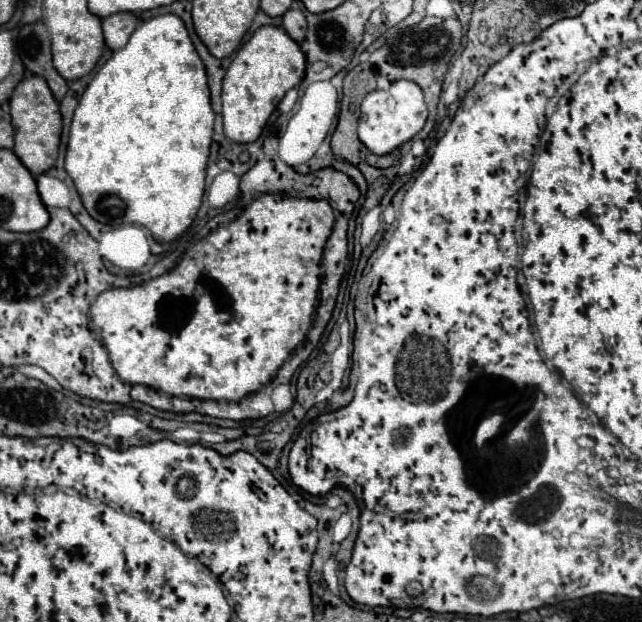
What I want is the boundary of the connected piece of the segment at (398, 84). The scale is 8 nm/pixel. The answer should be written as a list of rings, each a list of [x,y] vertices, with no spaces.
[[[395,81],[387,91],[371,91],[361,101],[361,117],[359,117],[359,139],[363,145],[375,153],[385,155],[411,137],[415,137],[423,129],[427,121],[427,105],[421,93],[421,87],[413,81]]]

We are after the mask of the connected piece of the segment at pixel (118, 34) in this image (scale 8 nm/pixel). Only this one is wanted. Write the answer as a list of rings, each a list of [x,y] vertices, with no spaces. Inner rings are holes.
[[[115,13],[103,19],[103,33],[105,43],[109,49],[117,51],[127,45],[133,29],[137,27],[137,17],[133,13]]]

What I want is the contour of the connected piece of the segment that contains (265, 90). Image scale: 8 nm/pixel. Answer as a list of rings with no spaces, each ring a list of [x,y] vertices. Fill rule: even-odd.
[[[273,25],[259,27],[251,35],[251,39],[237,51],[229,69],[225,71],[225,79],[223,79],[223,129],[225,129],[225,135],[237,143],[255,141],[261,135],[263,125],[267,123],[269,115],[277,109],[283,95],[291,87],[297,87],[301,83],[301,79],[305,75],[305,67],[307,67],[307,57],[301,51],[299,43],[293,41],[281,27],[273,27]]]

